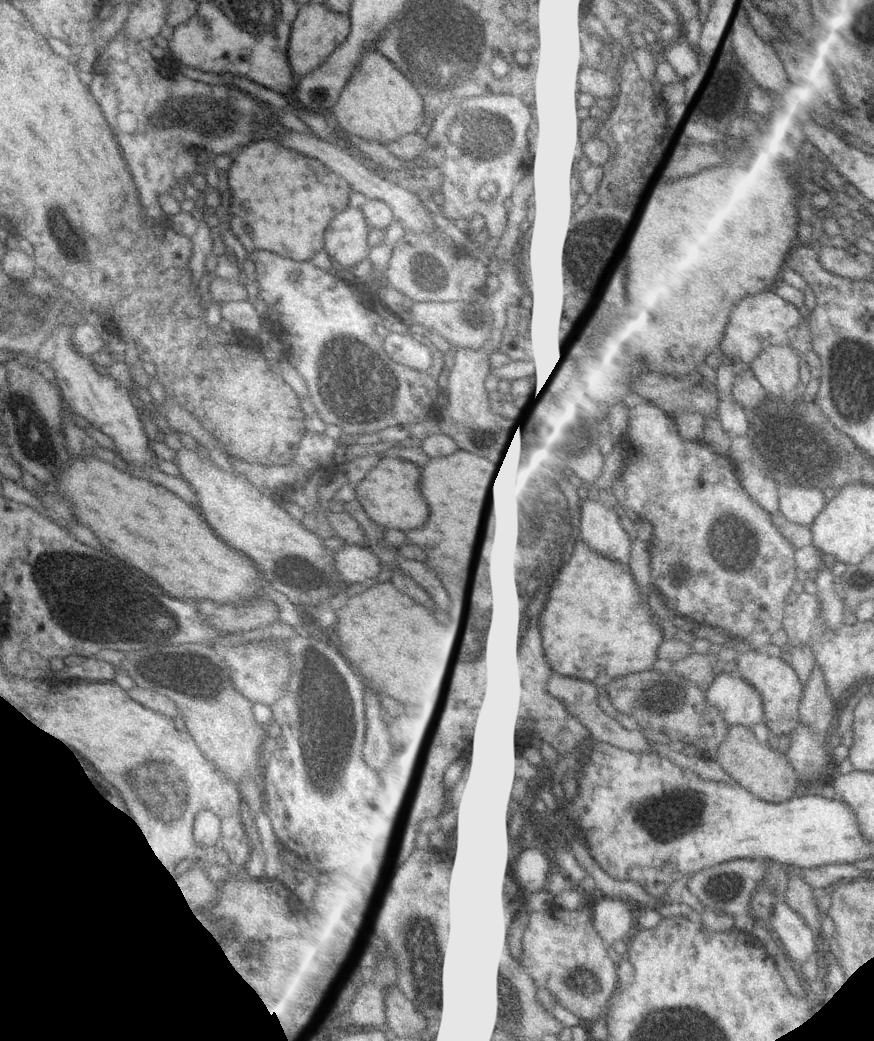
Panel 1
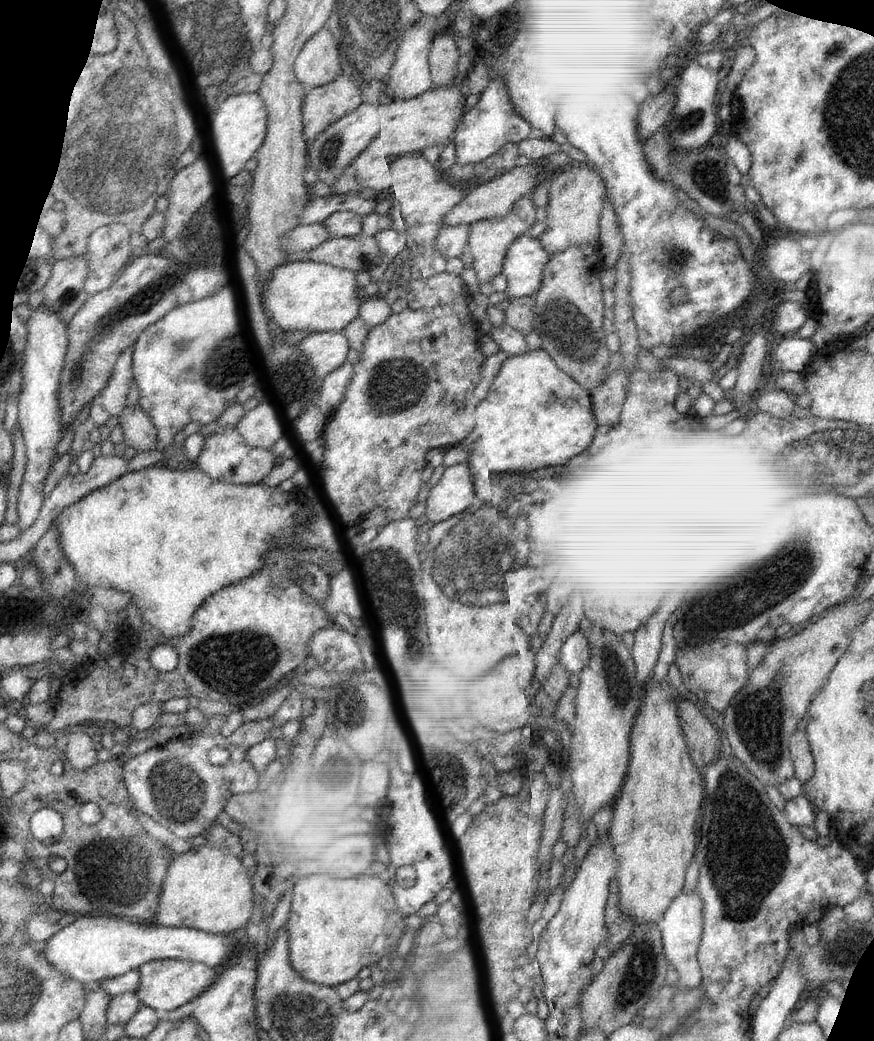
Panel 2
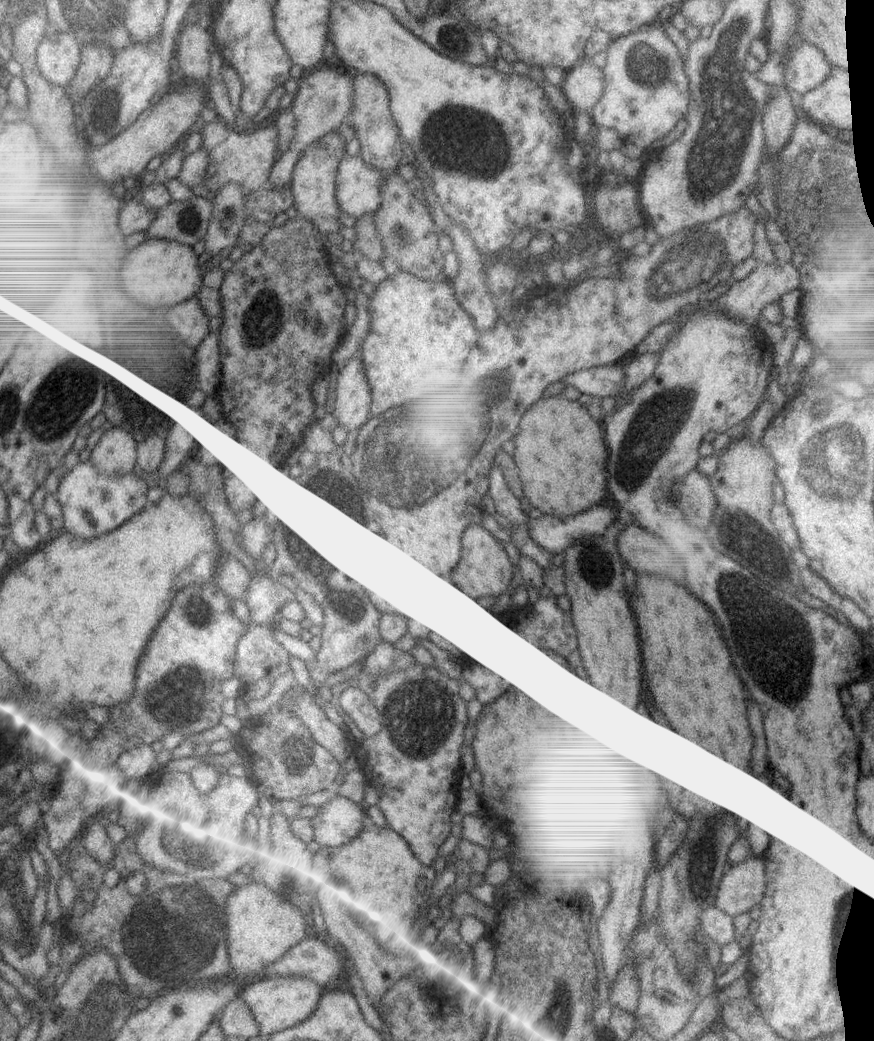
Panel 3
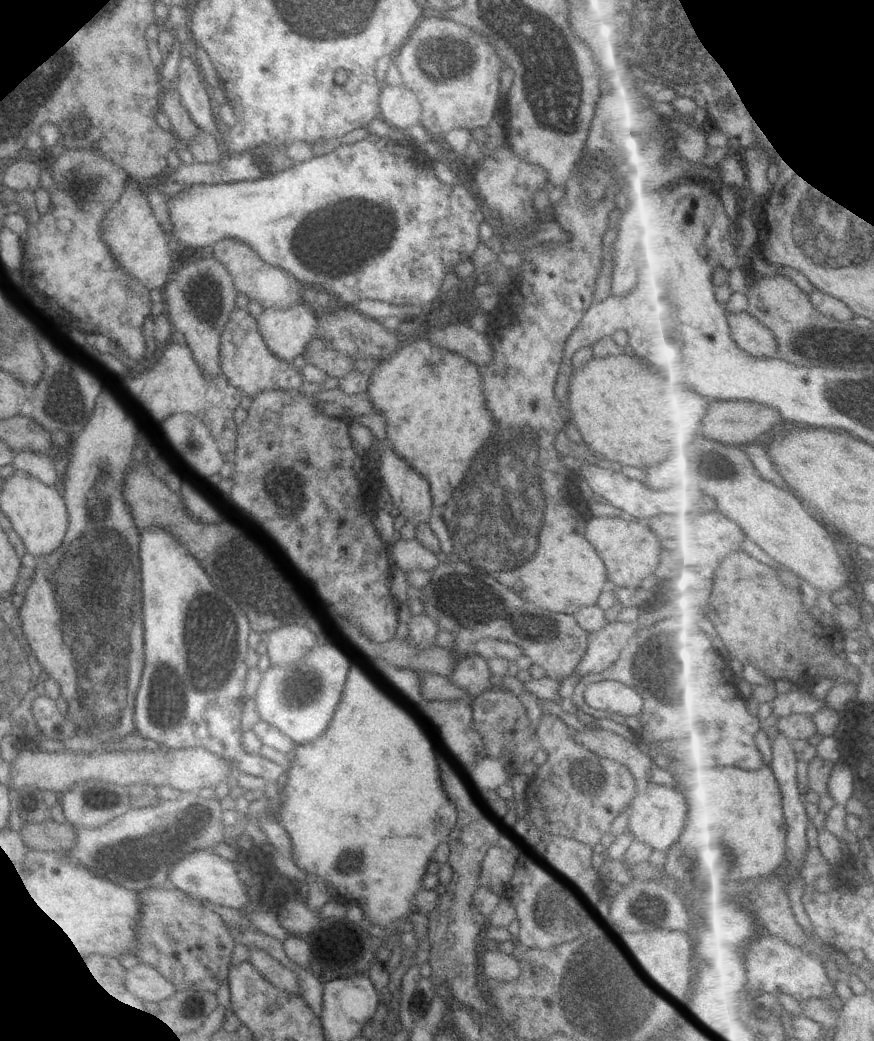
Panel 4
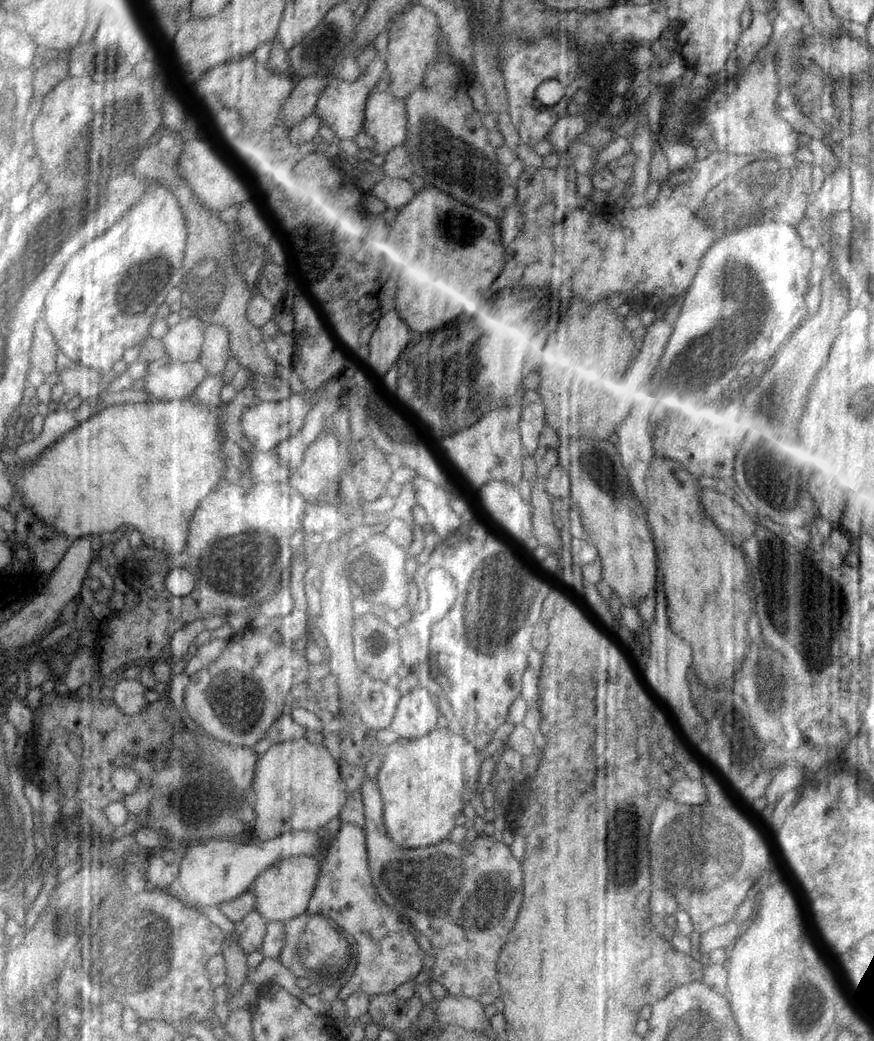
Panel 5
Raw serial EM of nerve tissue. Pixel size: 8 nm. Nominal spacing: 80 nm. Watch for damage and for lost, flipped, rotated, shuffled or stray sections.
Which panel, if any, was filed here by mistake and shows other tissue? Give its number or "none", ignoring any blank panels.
none

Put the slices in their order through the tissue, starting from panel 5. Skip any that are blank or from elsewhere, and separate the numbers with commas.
5, 2, 1, 3, 4

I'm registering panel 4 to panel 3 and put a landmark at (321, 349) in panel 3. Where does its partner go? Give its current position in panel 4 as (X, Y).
(353, 484)

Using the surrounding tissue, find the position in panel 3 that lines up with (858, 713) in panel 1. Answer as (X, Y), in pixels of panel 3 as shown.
(258, 110)

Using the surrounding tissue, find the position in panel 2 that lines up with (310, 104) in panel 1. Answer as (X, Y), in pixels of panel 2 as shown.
(242, 951)

